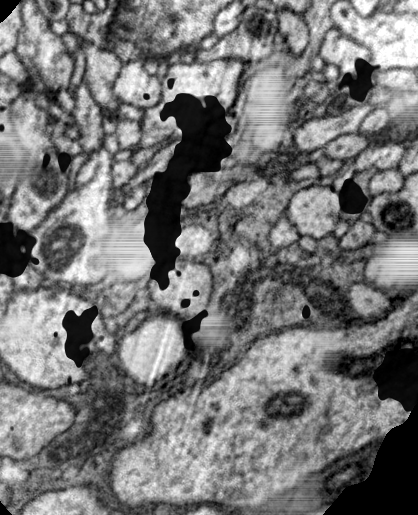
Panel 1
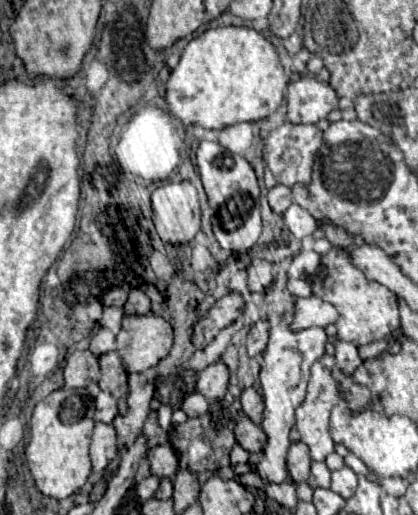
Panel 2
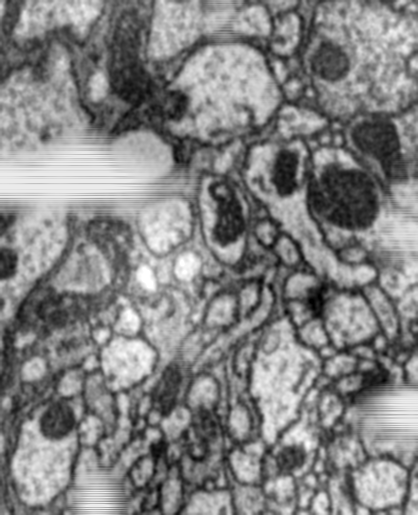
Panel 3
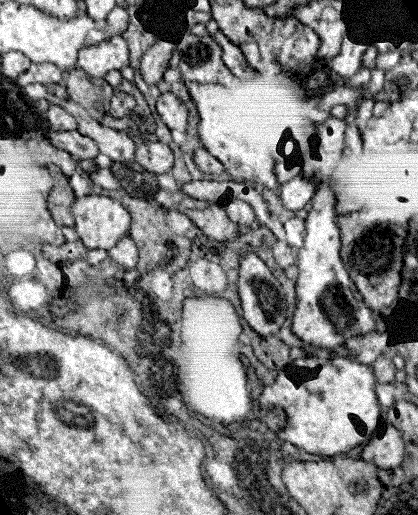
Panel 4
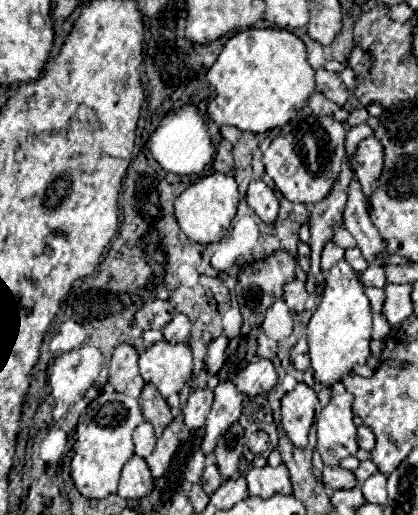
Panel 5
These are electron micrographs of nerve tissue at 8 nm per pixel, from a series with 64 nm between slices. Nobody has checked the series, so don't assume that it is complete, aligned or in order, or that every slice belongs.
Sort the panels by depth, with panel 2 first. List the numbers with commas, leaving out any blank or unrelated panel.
2, 3, 4, 1, 5

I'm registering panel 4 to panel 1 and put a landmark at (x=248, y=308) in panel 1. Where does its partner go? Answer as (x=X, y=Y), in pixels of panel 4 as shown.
(x=141, y=331)

